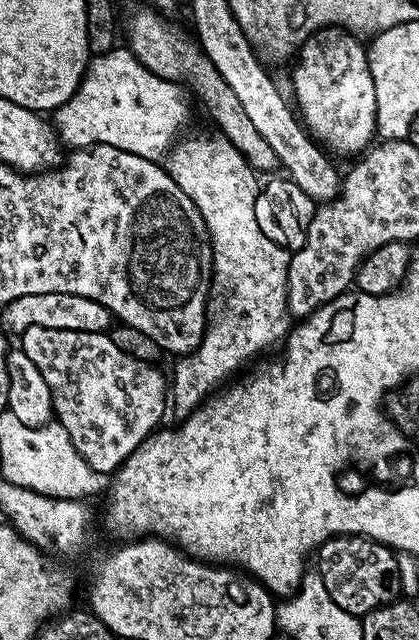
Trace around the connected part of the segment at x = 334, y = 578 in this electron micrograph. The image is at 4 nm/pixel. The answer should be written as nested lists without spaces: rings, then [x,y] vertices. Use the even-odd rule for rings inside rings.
[[[334,536],[318,548],[318,556],[319,578],[323,581],[327,596],[333,598],[341,610],[362,618],[367,613],[400,599],[402,586],[398,558],[384,544],[366,540],[364,536]]]

